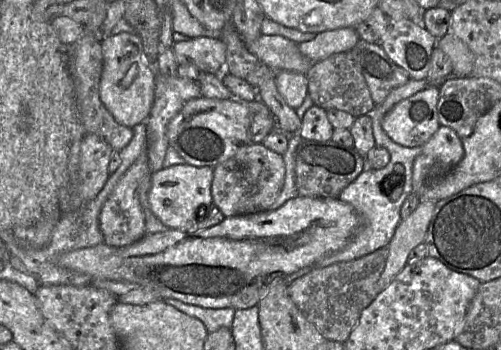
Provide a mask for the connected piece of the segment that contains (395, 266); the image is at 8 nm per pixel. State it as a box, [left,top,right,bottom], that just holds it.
[378,200,435,292]

